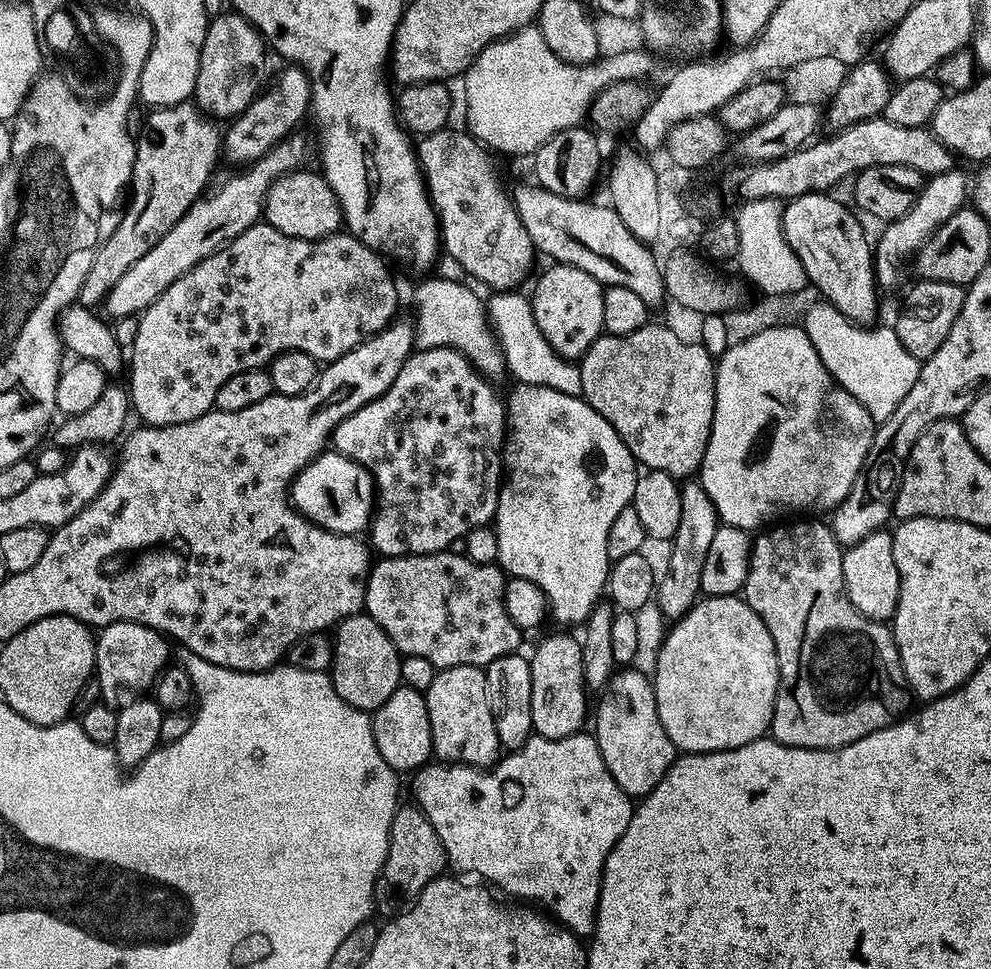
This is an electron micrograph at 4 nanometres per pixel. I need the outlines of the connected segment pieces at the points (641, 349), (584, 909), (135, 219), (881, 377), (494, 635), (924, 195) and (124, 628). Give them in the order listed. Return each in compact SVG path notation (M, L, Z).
M652 322L643 328L634 330L634 334L626 334L625 336L600 335L590 346L590 350L586 350L586 354L579 361L578 367L581 374L582 399L591 408L598 410L598 414L602 414L602 418L606 418L606 422L610 422L610 426L614 426L618 438L622 438L622 442L626 442L626 446L632 457L636 459L637 465L654 472L665 472L667 476L677 478L683 478L683 476L688 476L684 478L692 478L699 473L700 463L706 454L706 446L714 418L714 406L716 405L716 366L714 358L704 349L703 344L699 342L691 344L690 341L683 340L678 333L671 332L670 329Z
M581 730L575 732L573 736L563 736L557 740L534 734L522 747L501 755L494 766L485 769L474 768L470 764L447 765L443 762L429 762L415 773L416 781L412 784L413 790L416 791L415 807L424 812L430 826L434 826L434 834L438 834L451 867L456 867L460 872L473 872L474 875L489 880L489 882L484 881L489 885L497 884L502 891L517 896L520 902L531 902L533 905L539 906L545 913L551 914L559 923L581 938L591 937L592 930L596 927L596 907L600 897L604 863L610 850L614 850L618 838L622 838L622 834L626 834L626 826L632 824L634 811L633 797L625 794L618 786L618 782L614 782L602 754L598 750L595 735L588 733L587 736L586 733L587 731Z
M195 103L156 108L148 113L144 137L136 140L132 167L130 188L136 191L136 197L127 201L114 234L99 241L90 274L86 274L86 282L80 287L78 303L83 308L95 309L103 305L114 282L118 282L118 278L122 278L122 274L126 274L126 270L130 270L130 266L188 212L189 206L200 199L209 187L208 179L216 168L216 159L221 159L222 128L216 125L219 123L215 119L205 116Z
M819 303L805 314L802 327L810 342L814 342L814 350L818 350L822 366L826 366L838 386L845 388L872 415L873 421L890 418L898 402L902 402L902 398L906 398L914 387L922 361L914 358L914 354L910 354L906 346L898 342L895 327L855 324L833 304Z
M445 550L442 552L431 552L425 556L386 556L380 558L373 563L367 576L368 581L363 581L362 584L364 590L363 611L370 618L374 618L374 622L378 622L378 626L382 626L382 630L386 630L390 642L394 642L394 646L404 656L426 658L426 662L430 662L438 670L441 668L453 668L454 666L484 668L490 662L494 662L494 658L508 656L521 647L519 644L522 629L518 626L514 626L514 622L510 622L510 614L506 614L506 606L504 605L506 576L496 564L479 564L470 559L470 557L461 554L459 551Z
M959 170L929 176L923 181L914 206L910 206L910 210L896 220L887 221L874 245L876 282L881 289L896 288L903 282L904 260L911 261L920 247L934 234L934 230L938 230L938 226L942 226L942 222L946 222L946 218L953 216L959 208L965 207L969 196L969 177L964 177Z
M123 620L107 624L99 629L96 636L96 672L104 694L110 694L115 688L144 688L153 683L169 663L168 644L155 628L144 624Z

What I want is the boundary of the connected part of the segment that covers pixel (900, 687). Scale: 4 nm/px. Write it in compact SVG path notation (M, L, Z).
M816 518L801 520L804 520L801 524L788 524L785 528L773 527L772 533L768 533L768 530L761 531L757 535L761 536L752 540L752 556L748 560L748 573L742 589L742 598L750 606L750 610L754 610L754 614L758 614L758 618L762 618L766 630L770 630L770 638L774 638L774 650L780 671L780 685L776 691L776 701L772 711L771 739L778 741L779 744L789 744L795 748L841 748L850 742L858 742L858 738L866 738L866 734L874 734L874 730L882 730L888 724L895 724L911 709L908 707L914 704L914 697L904 677L902 662L892 637L891 627L879 620L866 618L852 605L846 594L842 578L842 558L845 549L837 542L831 527L827 523L819 524L816 521L819 519Z

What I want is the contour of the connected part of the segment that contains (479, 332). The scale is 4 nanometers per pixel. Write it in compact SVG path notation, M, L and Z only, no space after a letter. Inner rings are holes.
M424 280L416 288L417 349L453 348L469 360L483 376L497 378L504 376L506 369L503 350L493 328L489 324L485 301L472 288L460 280Z

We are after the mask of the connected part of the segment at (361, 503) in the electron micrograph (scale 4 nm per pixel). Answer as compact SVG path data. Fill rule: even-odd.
M324 450L292 481L290 499L292 507L319 528L339 536L359 537L369 531L378 503L378 493L372 476L357 460L335 450Z

